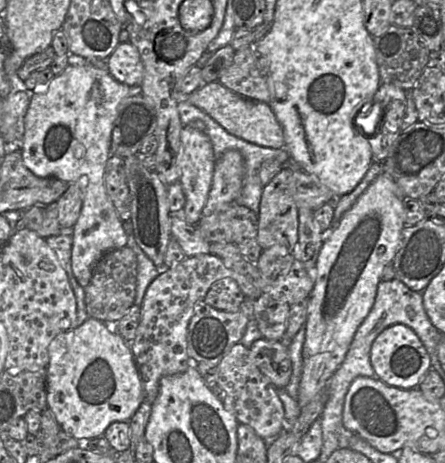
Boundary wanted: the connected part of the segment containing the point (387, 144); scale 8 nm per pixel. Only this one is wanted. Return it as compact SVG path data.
M381 83L373 97L373 103L362 116L362 129L372 150L373 161L382 163L401 133L406 110L407 92L392 84Z

